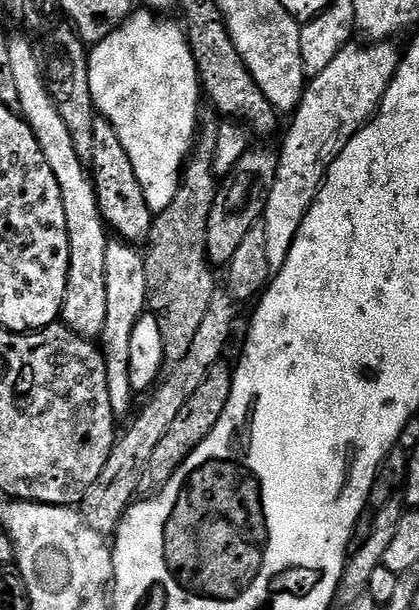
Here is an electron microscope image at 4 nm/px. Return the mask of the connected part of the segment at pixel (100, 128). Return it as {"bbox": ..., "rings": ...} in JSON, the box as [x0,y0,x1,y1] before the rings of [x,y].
{"bbox":[88,116,154,243],"rings":[[[100,116],[95,120],[95,145],[88,165],[92,170],[93,187],[106,227],[130,243],[144,243],[153,227],[154,212],[147,208],[147,196],[143,196],[143,188],[139,188],[139,176],[135,176],[135,168],[131,168],[131,160],[123,144],[119,144],[115,128]]]}

